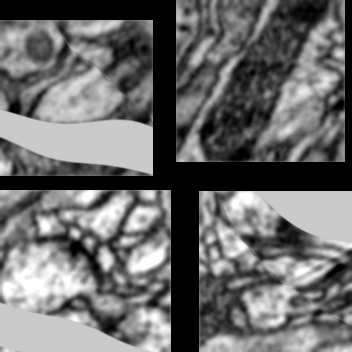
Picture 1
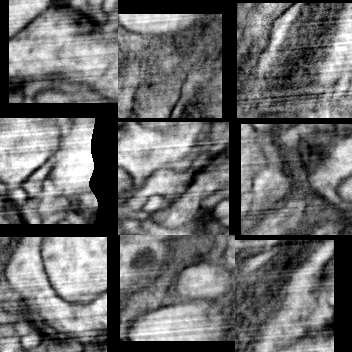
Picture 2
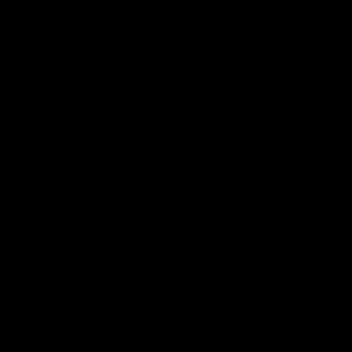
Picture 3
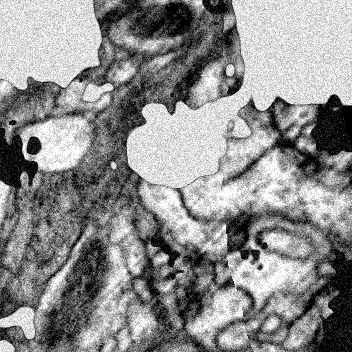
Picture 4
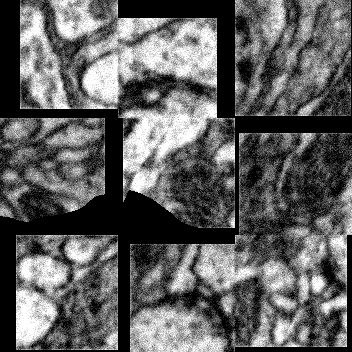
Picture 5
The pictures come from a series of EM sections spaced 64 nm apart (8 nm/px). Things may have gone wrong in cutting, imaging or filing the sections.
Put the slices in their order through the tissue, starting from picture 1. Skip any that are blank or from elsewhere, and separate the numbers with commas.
1, 5, 2, 4

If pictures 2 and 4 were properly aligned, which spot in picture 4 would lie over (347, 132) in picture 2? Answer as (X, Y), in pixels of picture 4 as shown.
(226, 282)

